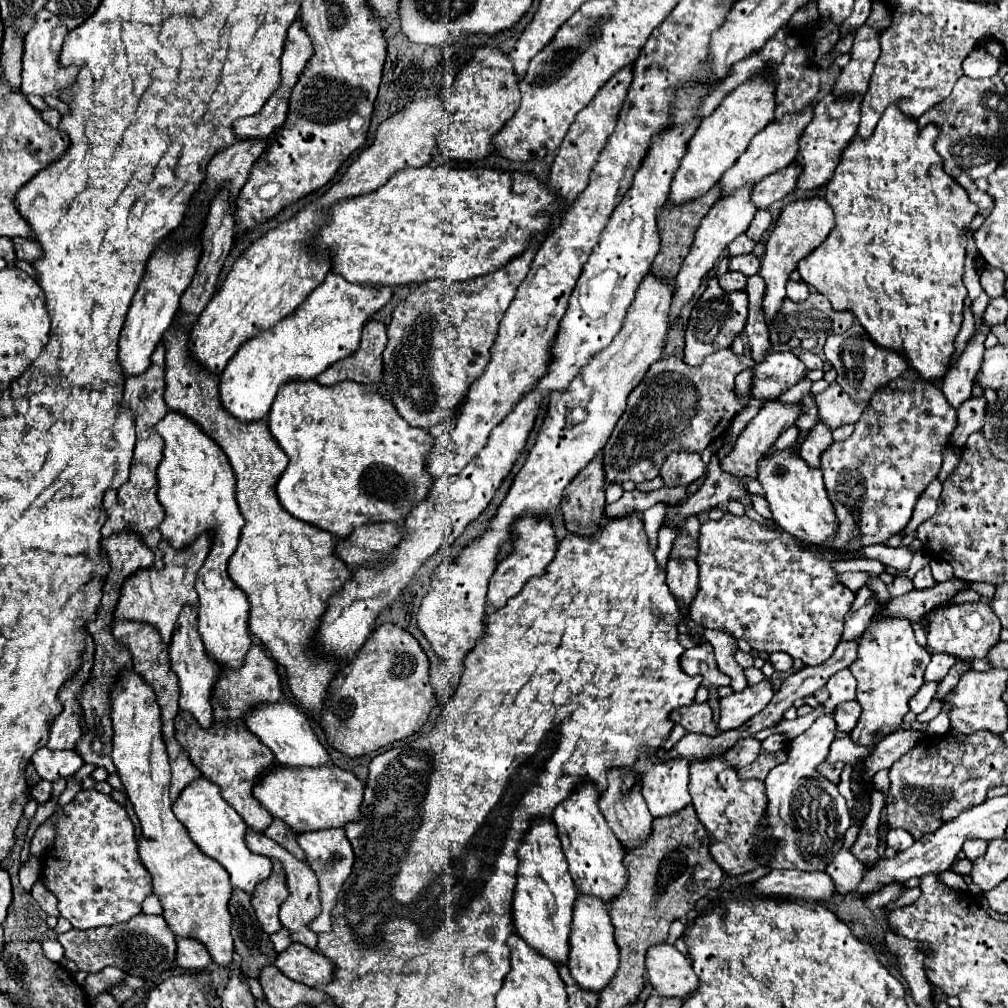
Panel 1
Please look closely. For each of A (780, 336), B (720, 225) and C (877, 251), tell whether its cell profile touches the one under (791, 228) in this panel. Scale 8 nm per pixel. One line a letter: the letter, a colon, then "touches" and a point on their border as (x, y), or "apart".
A: touches (778, 310)
B: apart
C: touches (829, 231)

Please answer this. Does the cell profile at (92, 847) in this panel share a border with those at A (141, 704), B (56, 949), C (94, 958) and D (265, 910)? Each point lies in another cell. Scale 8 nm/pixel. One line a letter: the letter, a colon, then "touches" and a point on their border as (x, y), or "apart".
A: touches (145, 867)
B: apart
C: touches (107, 925)
D: apart

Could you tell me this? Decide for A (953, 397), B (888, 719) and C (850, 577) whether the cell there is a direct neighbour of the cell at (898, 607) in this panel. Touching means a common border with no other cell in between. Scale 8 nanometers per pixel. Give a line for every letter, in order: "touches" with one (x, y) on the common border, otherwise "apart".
A: apart
B: touches (898, 616)
C: apart

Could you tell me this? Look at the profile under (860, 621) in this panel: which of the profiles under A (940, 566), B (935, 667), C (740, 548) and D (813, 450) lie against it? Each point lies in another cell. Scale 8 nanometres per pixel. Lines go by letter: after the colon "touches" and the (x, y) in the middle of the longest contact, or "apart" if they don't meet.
A: apart
B: apart
C: touches (847, 614)
D: apart

